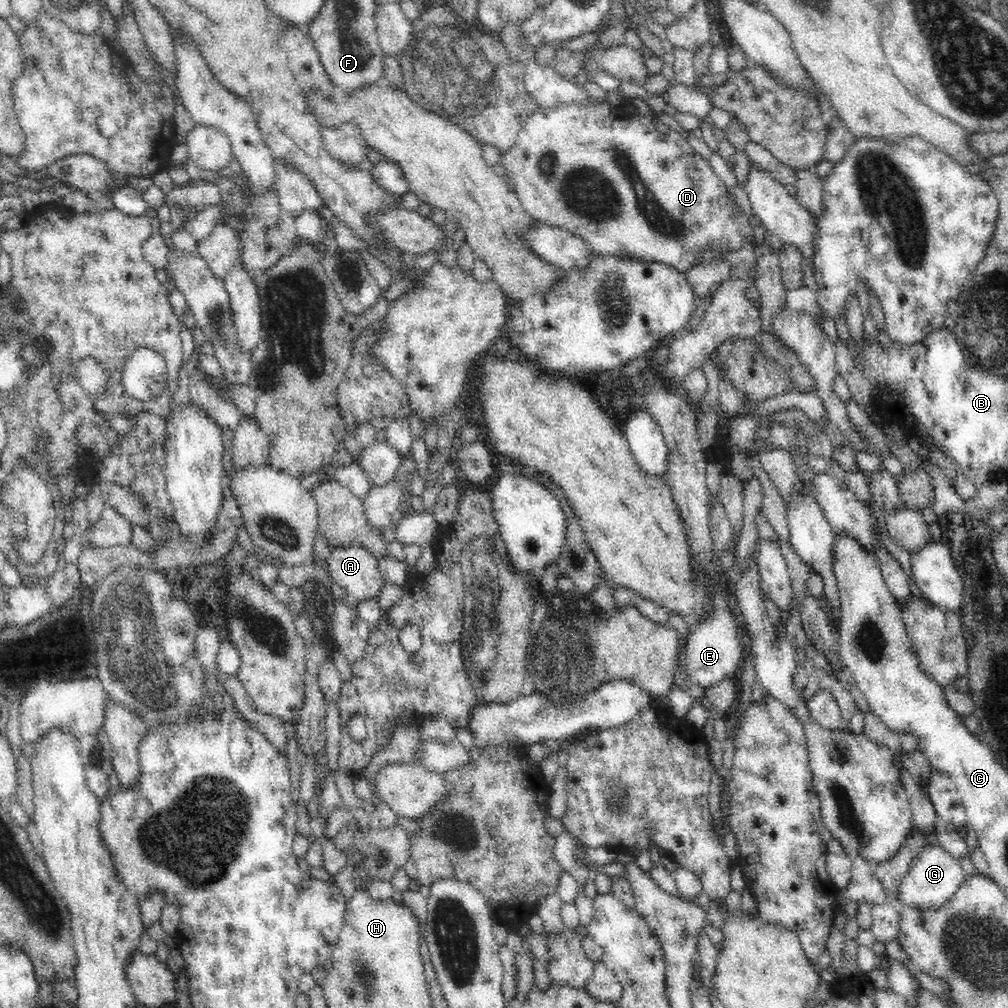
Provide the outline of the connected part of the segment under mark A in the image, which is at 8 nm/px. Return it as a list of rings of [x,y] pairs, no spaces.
[[[351,543],[347,546],[335,546],[326,562],[326,569],[333,583],[344,589],[348,597],[355,602],[378,597],[385,584],[378,568],[379,559],[364,547]]]

